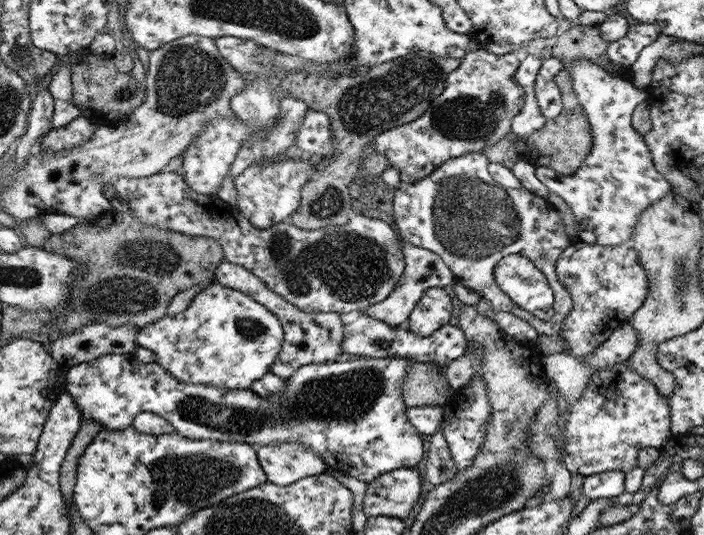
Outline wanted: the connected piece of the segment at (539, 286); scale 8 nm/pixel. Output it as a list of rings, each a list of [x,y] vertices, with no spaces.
[[[509,254],[494,267],[494,279],[500,292],[506,294],[518,307],[540,320],[553,315],[553,291],[546,276],[527,256]]]

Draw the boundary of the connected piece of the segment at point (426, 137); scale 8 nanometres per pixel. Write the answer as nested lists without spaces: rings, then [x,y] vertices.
[[[486,47],[466,53],[466,58],[459,62],[458,68],[446,76],[445,89],[431,102],[428,110],[412,122],[375,136],[368,152],[376,152],[386,157],[390,167],[394,166],[400,170],[401,182],[412,184],[435,171],[448,159],[469,152],[482,152],[485,148],[494,146],[511,132],[512,118],[520,112],[525,103],[525,90],[513,76],[520,64],[514,53],[494,54]]]

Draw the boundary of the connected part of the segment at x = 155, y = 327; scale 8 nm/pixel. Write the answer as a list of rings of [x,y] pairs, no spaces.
[[[214,282],[196,294],[186,310],[175,315],[167,314],[157,322],[140,329],[136,343],[151,350],[155,354],[155,362],[184,384],[208,384],[230,390],[251,390],[253,382],[269,373],[281,351],[283,340],[282,324],[271,310],[242,292]]]

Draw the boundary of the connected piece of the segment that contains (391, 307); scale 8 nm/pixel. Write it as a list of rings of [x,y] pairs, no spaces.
[[[402,241],[401,249],[404,255],[404,272],[398,280],[398,284],[394,291],[386,300],[383,302],[378,302],[378,304],[363,310],[362,315],[366,313],[371,317],[374,317],[378,322],[384,322],[392,328],[398,328],[398,326],[405,326],[406,320],[408,320],[412,309],[416,307],[416,304],[420,301],[420,298],[424,297],[424,294],[432,288],[443,288],[449,286],[449,284],[454,285],[455,279],[453,273],[446,267],[446,264],[442,259],[432,251],[420,248],[419,246],[414,246],[408,241]]]

